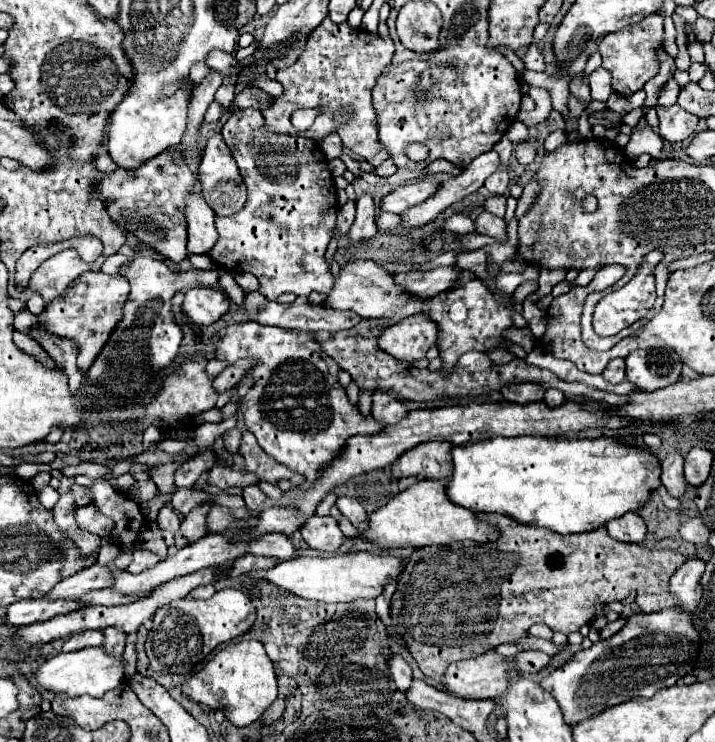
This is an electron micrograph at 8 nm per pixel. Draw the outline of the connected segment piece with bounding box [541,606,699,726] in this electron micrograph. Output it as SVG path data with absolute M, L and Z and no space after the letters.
M677 606L651 614L641 612L631 616L615 636L599 640L589 650L581 650L565 666L545 676L541 688L553 694L565 722L575 726L577 722L631 698L653 698L657 690L669 688L687 676L693 670L697 656L699 634L689 614L677 610Z

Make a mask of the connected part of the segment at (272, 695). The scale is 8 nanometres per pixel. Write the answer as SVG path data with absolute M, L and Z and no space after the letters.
M243 640L225 646L217 652L195 676L183 682L183 696L197 704L207 704L221 710L235 726L255 722L277 698L277 676L271 658L257 640Z

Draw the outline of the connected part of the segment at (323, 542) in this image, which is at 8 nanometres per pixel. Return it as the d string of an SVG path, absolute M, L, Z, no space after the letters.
M311 516L301 526L301 536L313 550L321 552L337 552L343 544L345 536L339 530L339 524L333 516Z

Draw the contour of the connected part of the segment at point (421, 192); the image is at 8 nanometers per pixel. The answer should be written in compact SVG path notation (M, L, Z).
M421 180L415 184L405 184L405 186L397 186L395 190L391 190L383 200L381 200L381 210L385 212L393 212L393 214L403 214L407 208L425 202L435 190L437 190L437 182L433 180Z

